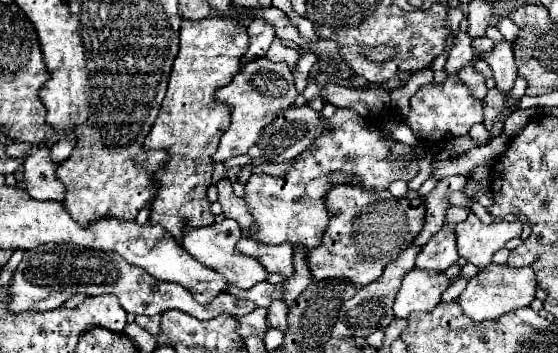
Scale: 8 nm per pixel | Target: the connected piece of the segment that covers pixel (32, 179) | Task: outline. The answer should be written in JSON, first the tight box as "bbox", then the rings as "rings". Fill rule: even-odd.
{"bbox":[24,144,66,200],"rings":[[[40,144],[36,148],[36,152],[32,156],[28,156],[24,160],[24,188],[26,192],[36,198],[36,200],[64,200],[64,194],[66,194],[66,188],[64,184],[56,178],[56,164],[52,162],[50,158],[50,148]]]}

